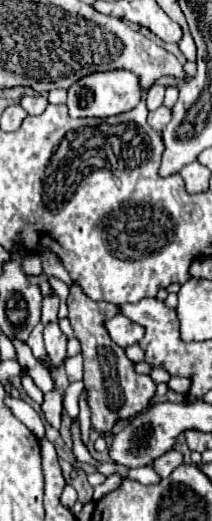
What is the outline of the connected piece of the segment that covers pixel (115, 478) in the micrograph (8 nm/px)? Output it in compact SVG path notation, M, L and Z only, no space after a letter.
M113 473L113 475L109 475L99 487L95 487L95 495L93 495L93 499L95 501L99 501L101 497L105 497L107 493L111 493L111 491L115 491L117 487L121 487L121 483L125 481L125 477L121 477L119 473Z

